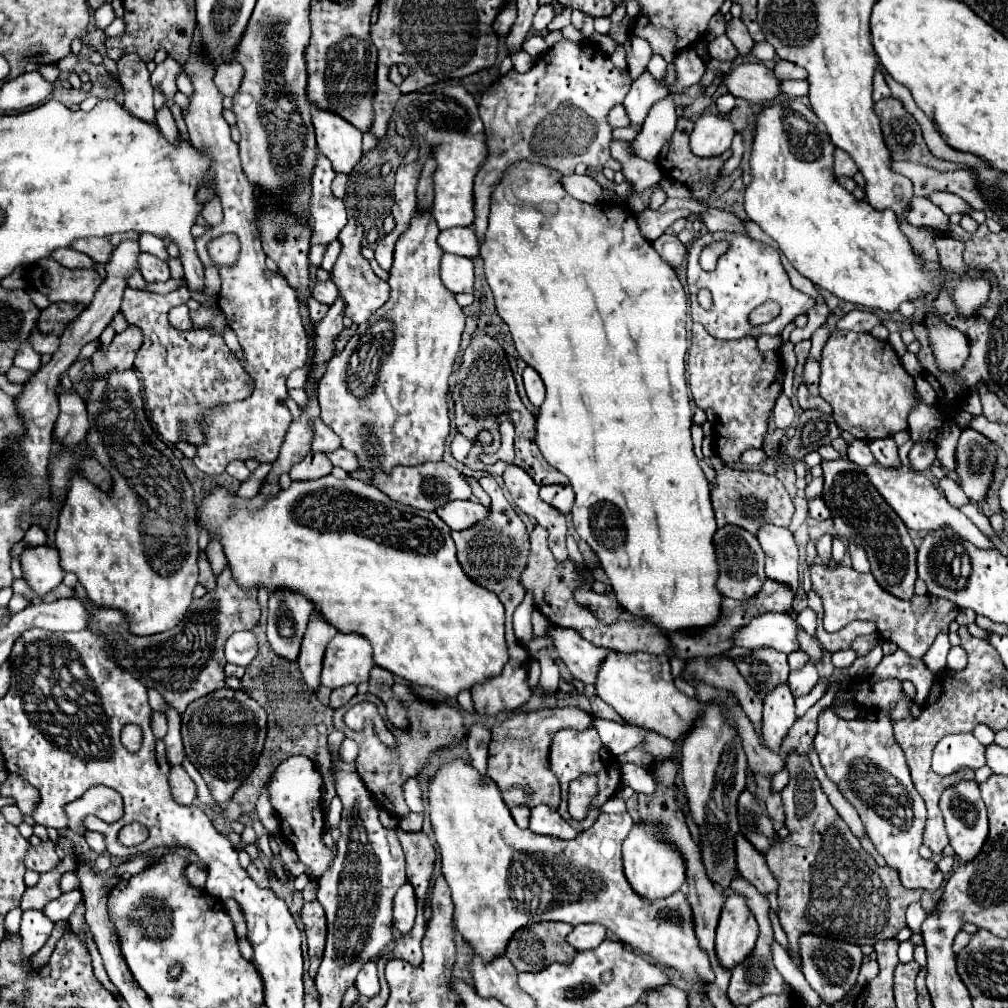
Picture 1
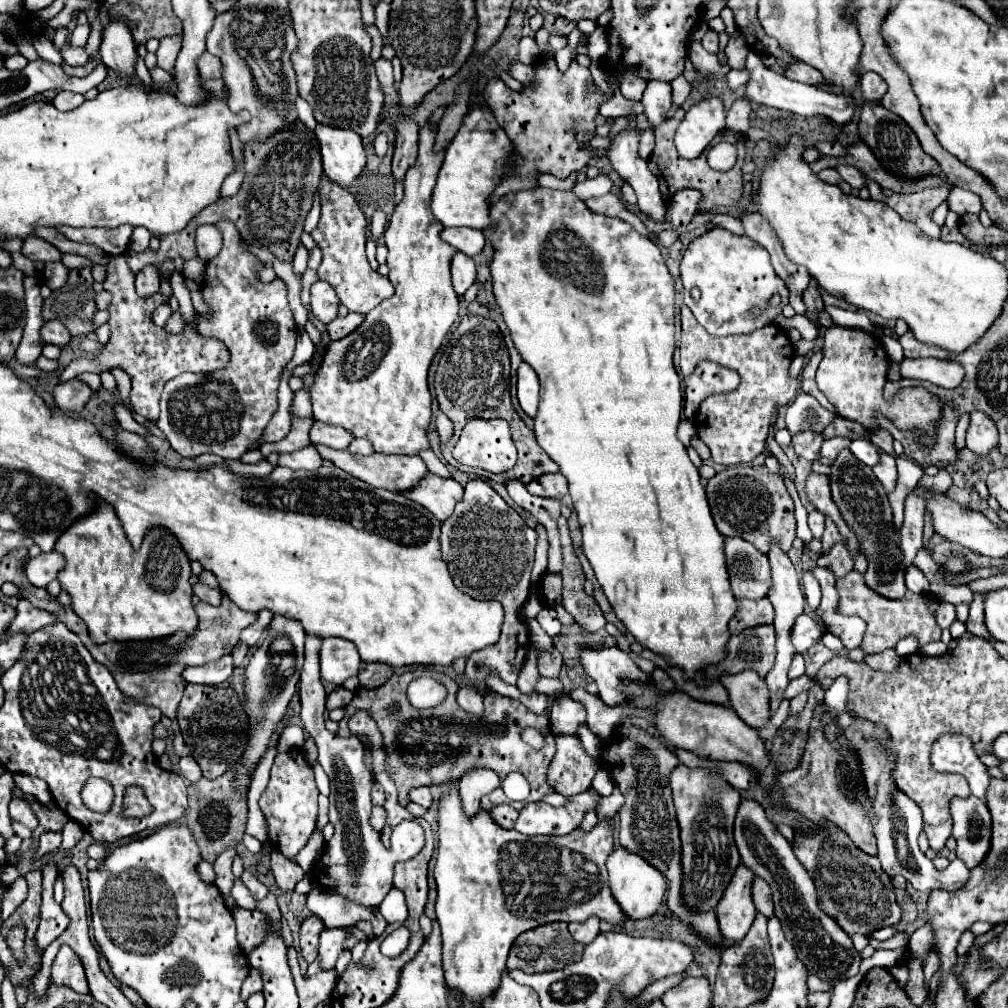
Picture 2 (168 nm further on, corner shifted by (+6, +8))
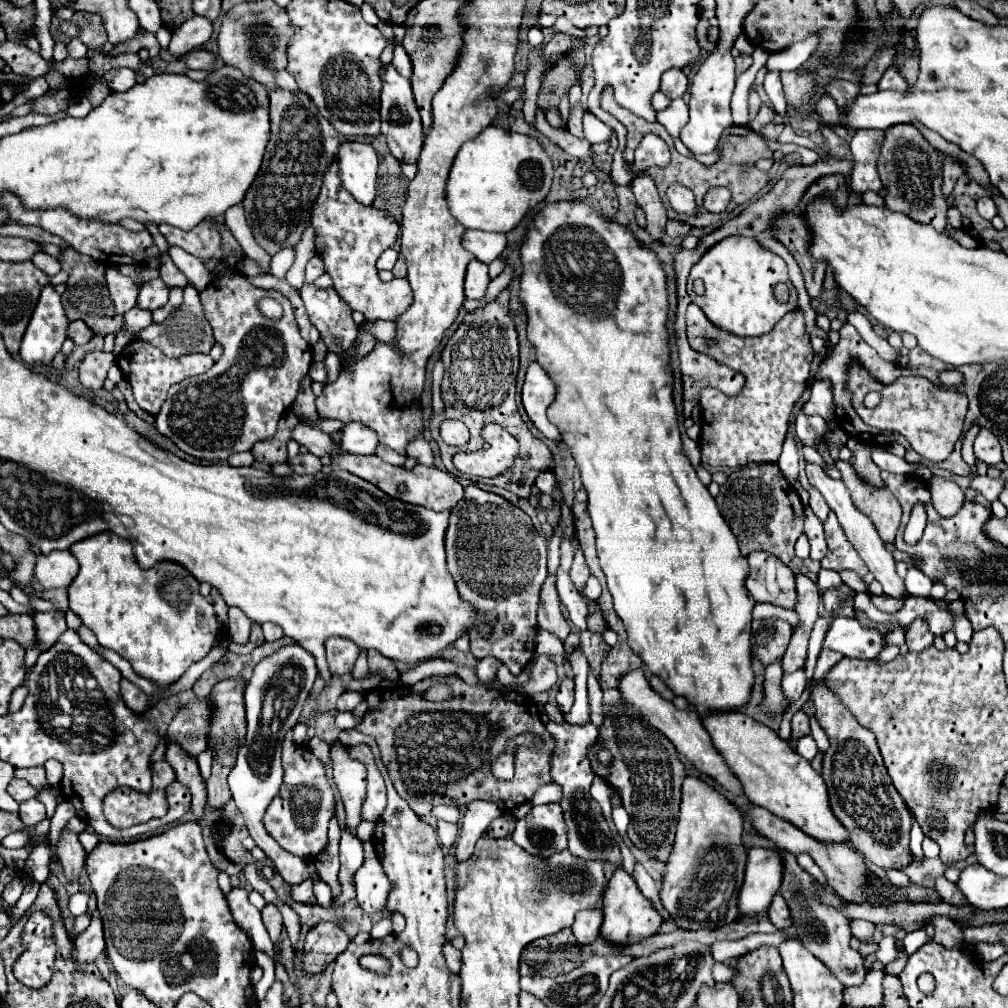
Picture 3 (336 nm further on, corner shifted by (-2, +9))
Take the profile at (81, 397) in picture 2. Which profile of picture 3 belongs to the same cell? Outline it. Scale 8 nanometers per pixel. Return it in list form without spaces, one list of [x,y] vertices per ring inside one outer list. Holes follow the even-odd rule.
[[[90,351],[84,361],[80,363],[80,383],[84,385],[84,389],[90,391],[100,391],[102,383],[106,379],[108,369],[116,363],[116,355],[114,353],[106,353],[106,351]]]

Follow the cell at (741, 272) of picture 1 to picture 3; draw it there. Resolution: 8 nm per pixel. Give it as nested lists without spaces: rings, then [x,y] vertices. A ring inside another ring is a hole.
[[[728,237],[710,247],[702,259],[692,267],[688,277],[688,295],[704,311],[712,325],[740,337],[764,335],[790,311],[798,307],[796,289],[788,279],[788,269],[782,257],[770,249],[758,245],[752,237]],[[694,279],[702,279],[706,293],[700,297],[692,291]],[[786,283],[790,289],[790,301],[780,303],[774,295],[774,287]]]

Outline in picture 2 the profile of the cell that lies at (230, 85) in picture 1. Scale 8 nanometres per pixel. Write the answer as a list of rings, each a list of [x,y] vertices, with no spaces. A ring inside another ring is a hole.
[[[204,52],[196,66],[198,66],[200,78],[204,78],[204,80],[222,78],[222,74],[220,74],[220,60],[216,60],[216,56],[212,56],[210,52]]]

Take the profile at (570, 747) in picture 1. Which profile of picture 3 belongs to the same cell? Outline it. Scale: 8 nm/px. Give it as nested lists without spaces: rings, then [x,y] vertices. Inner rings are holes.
[[[564,679],[560,683],[560,689],[556,693],[556,703],[562,713],[568,713],[572,709],[572,703],[574,703],[574,681],[572,679]]]

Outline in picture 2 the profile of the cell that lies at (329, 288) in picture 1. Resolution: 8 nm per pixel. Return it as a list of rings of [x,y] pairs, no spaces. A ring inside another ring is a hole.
[[[318,280],[316,284],[312,284],[310,298],[312,298],[312,314],[316,316],[316,320],[320,320],[322,324],[330,324],[332,320],[338,318],[340,300],[328,282]]]

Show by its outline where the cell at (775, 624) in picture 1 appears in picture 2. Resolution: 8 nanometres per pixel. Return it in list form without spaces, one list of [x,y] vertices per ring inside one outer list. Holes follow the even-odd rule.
[[[802,614],[800,620],[796,620],[796,628],[792,630],[792,644],[794,648],[798,648],[800,654],[804,654],[812,646],[816,646],[826,632],[828,632],[828,626],[824,626],[822,620]]]

